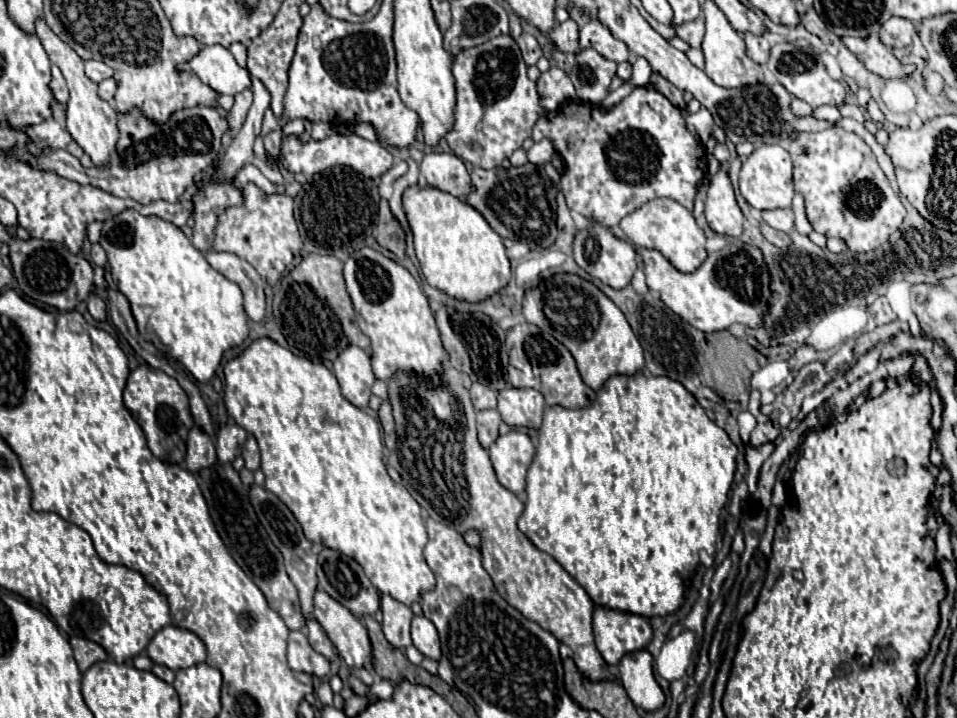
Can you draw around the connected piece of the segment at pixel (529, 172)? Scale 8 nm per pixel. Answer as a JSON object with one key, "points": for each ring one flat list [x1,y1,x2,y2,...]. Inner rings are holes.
{"points":[[525,164,521,168,473,168,471,182,473,194,463,198,465,204,473,206,481,216,493,226,501,238,515,242,527,242,531,250,545,250,555,244,557,226,555,226,555,194,559,190,559,174,551,164,533,166],[545,176,545,182,543,182]]}

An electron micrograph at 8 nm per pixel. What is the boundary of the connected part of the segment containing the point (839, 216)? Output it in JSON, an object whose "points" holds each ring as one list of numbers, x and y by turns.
{"points":[[827,128,813,134,801,134,791,146,795,190,803,194,811,226,847,242,853,252,879,248,901,226,905,208,879,168,875,154,855,132]]}

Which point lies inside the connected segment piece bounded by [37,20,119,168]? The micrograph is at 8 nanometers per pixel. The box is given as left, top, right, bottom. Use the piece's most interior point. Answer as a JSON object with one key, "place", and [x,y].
{"place":[91,121]}

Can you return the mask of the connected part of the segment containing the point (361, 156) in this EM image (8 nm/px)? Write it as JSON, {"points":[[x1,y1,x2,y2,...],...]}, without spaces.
{"points":[[333,134,321,142,307,142,307,144,301,144,297,136,289,136,283,140,283,148,281,148,281,156,283,156,283,168,287,168,289,172,297,174,297,172,303,172,303,174,315,174,315,172,321,172,329,166,337,166,337,164,343,164,343,166,349,166,361,174,365,174,365,178,381,178,391,166,393,166,393,156,391,152,381,146,379,142,369,142,357,134,349,134,349,136,341,136,341,134]]}

